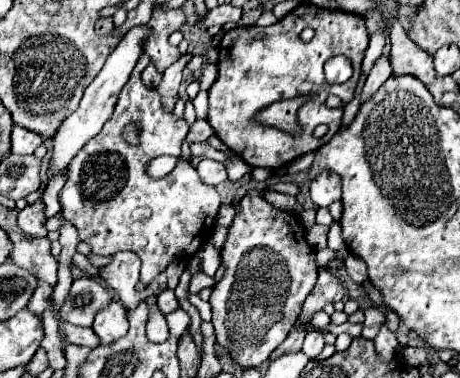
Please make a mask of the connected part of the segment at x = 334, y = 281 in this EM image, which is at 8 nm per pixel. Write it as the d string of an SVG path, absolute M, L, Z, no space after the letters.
M321 268L319 270L319 278L317 278L317 284L315 288L311 290L311 294L307 296L305 304L303 304L303 310L297 318L297 324L299 322L311 322L311 318L321 312L325 308L325 304L335 304L343 298L345 290L339 282L339 278L335 274L331 274L327 268Z

